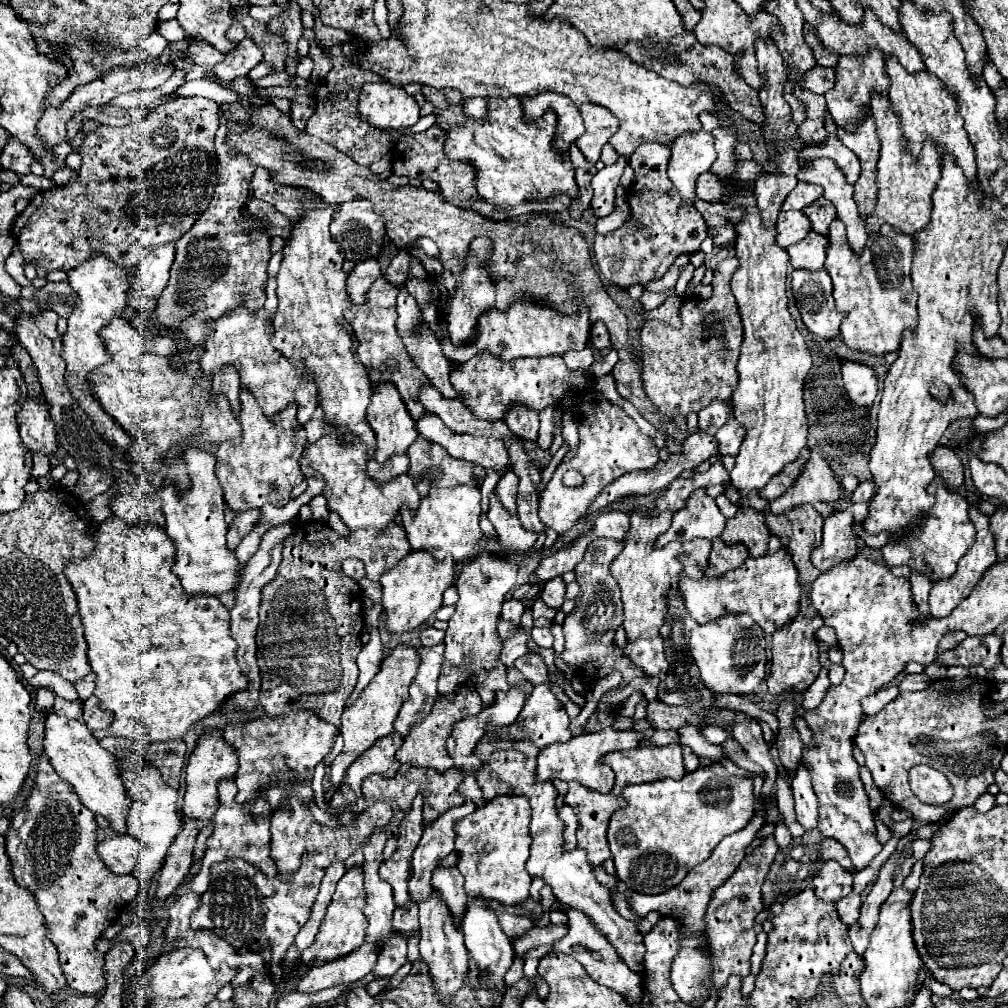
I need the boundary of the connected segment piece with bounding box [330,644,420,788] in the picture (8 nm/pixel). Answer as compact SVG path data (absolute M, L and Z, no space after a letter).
M398 646L392 650L390 656L386 656L380 664L380 672L374 676L374 680L362 690L360 698L348 706L342 714L342 726L340 734L344 736L344 748L336 756L336 760L330 764L330 782L334 788L338 788L348 772L348 768L354 764L354 760L368 750L378 738L384 738L392 732L392 720L396 718L396 712L400 706L408 700L408 686L416 674L418 668L418 652L412 646Z

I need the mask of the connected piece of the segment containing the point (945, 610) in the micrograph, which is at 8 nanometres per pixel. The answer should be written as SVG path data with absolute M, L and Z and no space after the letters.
M970 506L970 520L974 522L976 526L976 542L974 546L970 548L970 552L966 552L966 556L962 556L962 560L958 562L958 570L954 572L954 576L950 576L948 580L940 580L936 584L932 584L932 590L930 590L930 612L934 618L942 618L942 616L950 616L950 612L964 600L968 598L968 594L972 592L972 588L976 586L976 582L982 578L984 570L990 568L994 562L996 562L996 550L994 550L994 540L992 540L992 534L988 530L988 516L984 516L976 506Z

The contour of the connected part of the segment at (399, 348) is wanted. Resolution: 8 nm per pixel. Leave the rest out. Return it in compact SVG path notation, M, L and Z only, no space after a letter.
M383 276L378 278L368 290L368 298L366 298L364 306L352 304L350 310L346 312L346 322L354 328L358 342L360 342L358 358L366 366L372 384L380 386L384 382L392 382L398 388L410 416L416 420L416 416L426 412L424 406L418 402L418 386L424 384L424 374L418 370L416 362L410 358L410 354L404 348L404 342L400 340L400 336L396 332L396 318L398 318L396 288L389 284Z

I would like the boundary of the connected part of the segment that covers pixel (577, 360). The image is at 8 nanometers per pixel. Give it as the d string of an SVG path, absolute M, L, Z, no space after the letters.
M586 346L584 350L580 350L580 352L566 352L562 358L564 358L564 362L566 362L566 366L568 366L568 370L588 370L590 368L590 364L592 364L592 348L590 346Z

